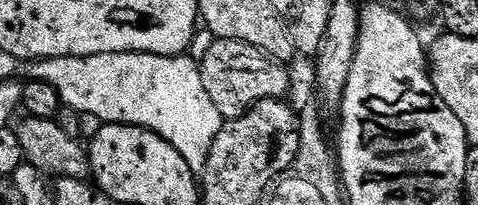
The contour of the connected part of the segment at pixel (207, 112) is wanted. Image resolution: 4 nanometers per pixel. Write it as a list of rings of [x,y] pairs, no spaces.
[[[206,28],[193,35],[189,54],[156,56],[146,52],[112,52],[94,56],[64,56],[34,60],[24,65],[29,80],[53,86],[62,105],[85,114],[95,114],[106,124],[136,124],[159,134],[187,162],[195,174],[204,173],[207,158],[223,123],[215,102],[207,95],[198,62],[204,58],[216,36]]]

